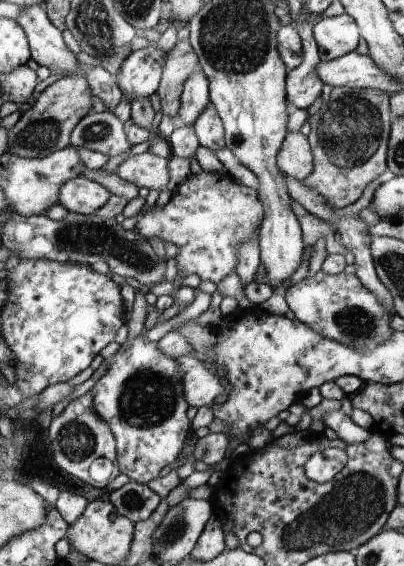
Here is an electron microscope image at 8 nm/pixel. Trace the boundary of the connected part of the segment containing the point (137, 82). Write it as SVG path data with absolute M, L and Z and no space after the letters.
M157 44L131 51L122 62L115 79L121 93L128 101L150 98L159 90L166 53Z

